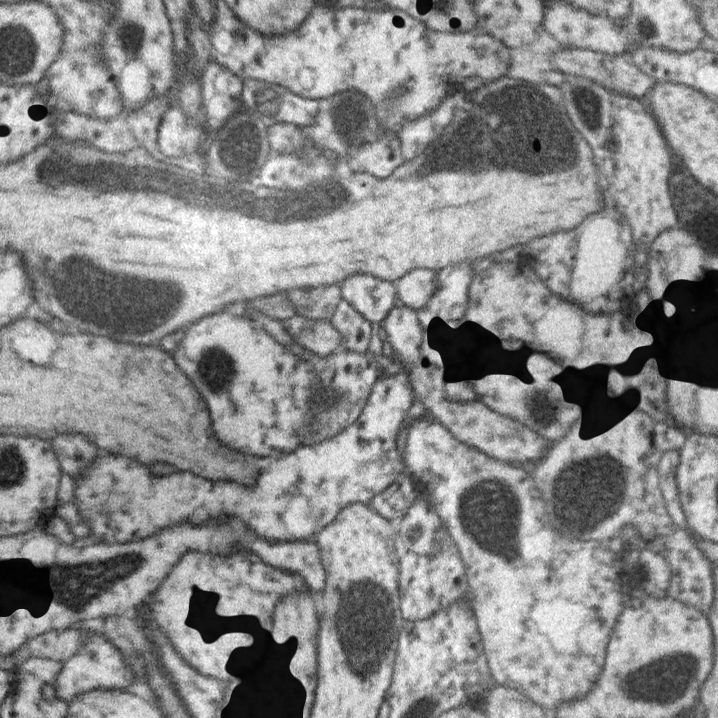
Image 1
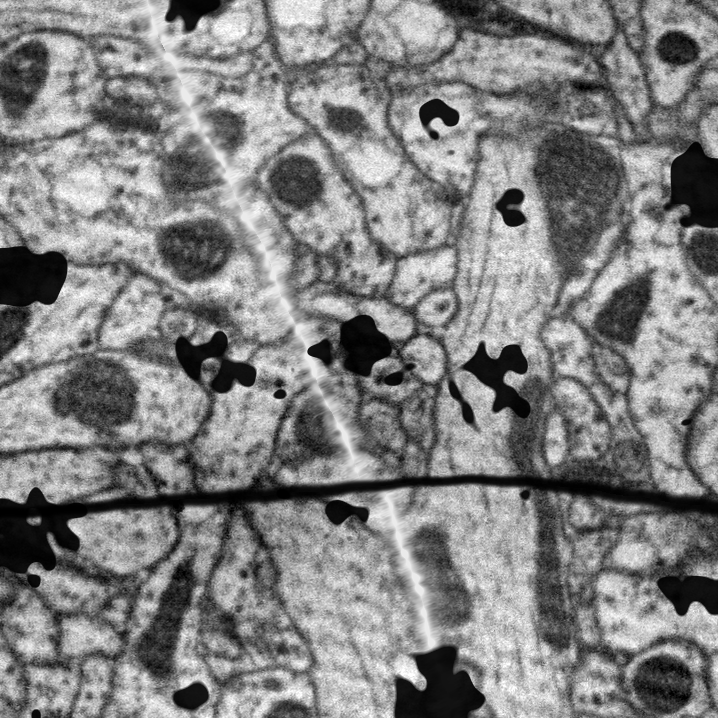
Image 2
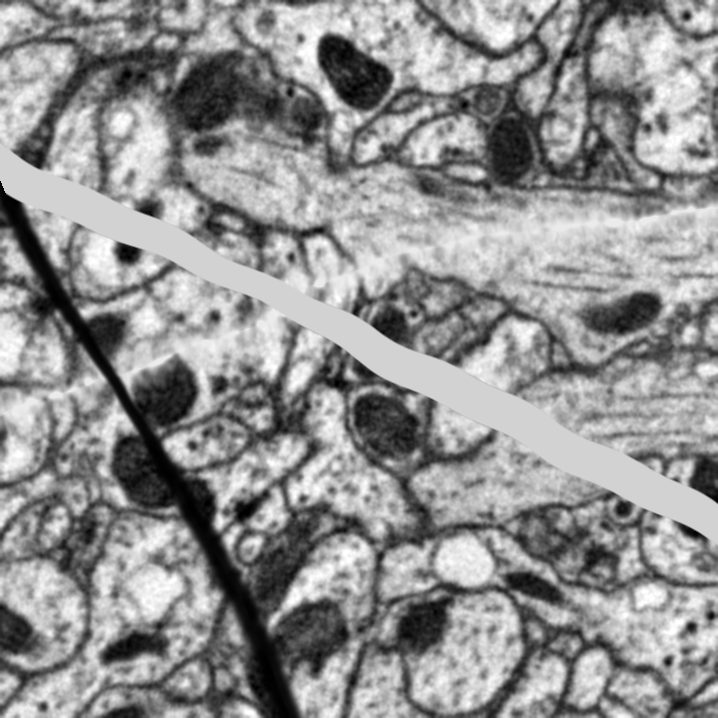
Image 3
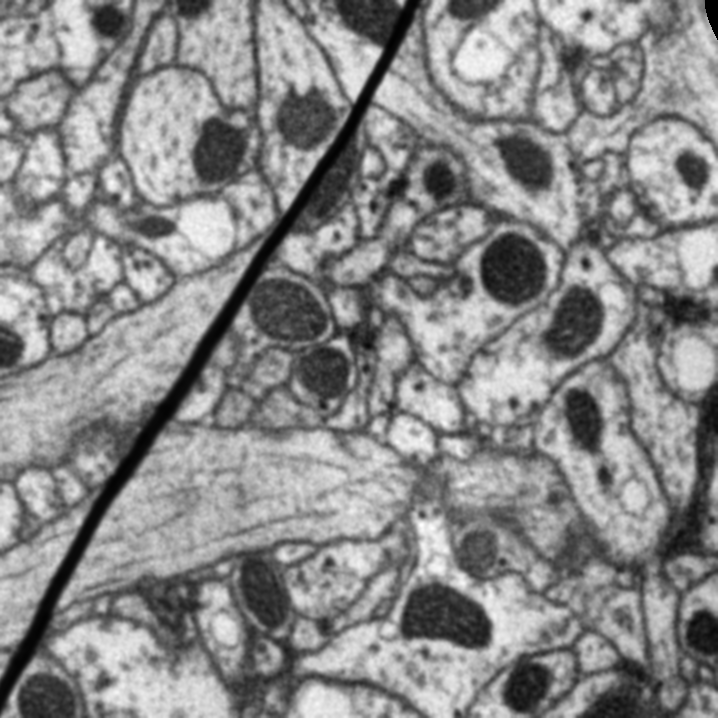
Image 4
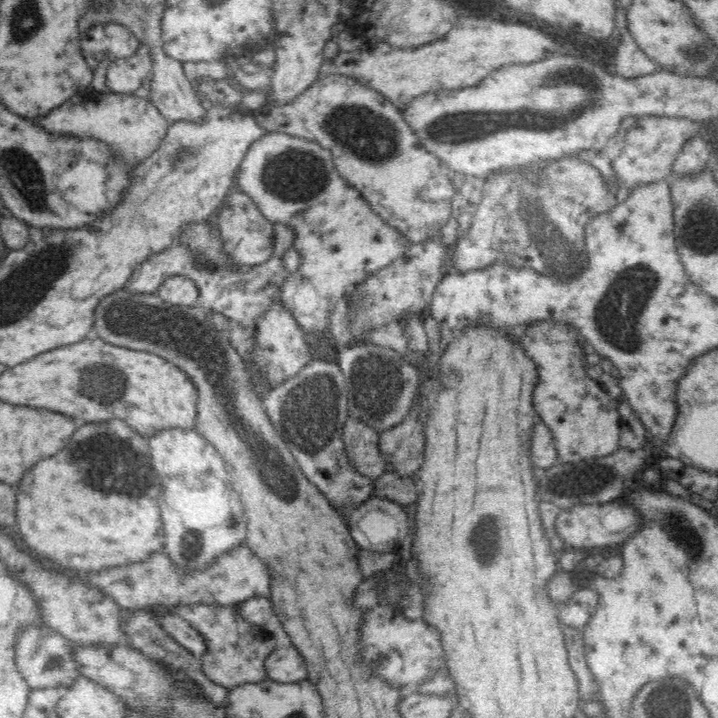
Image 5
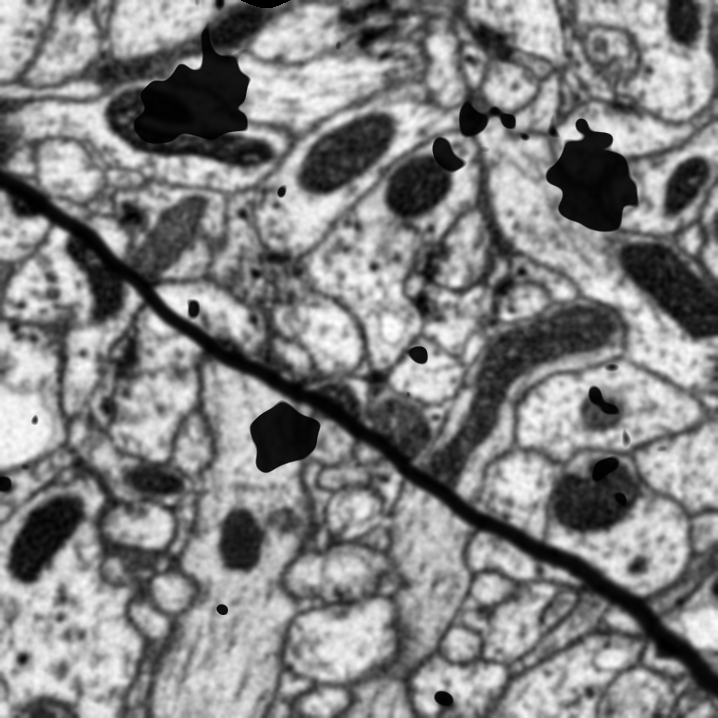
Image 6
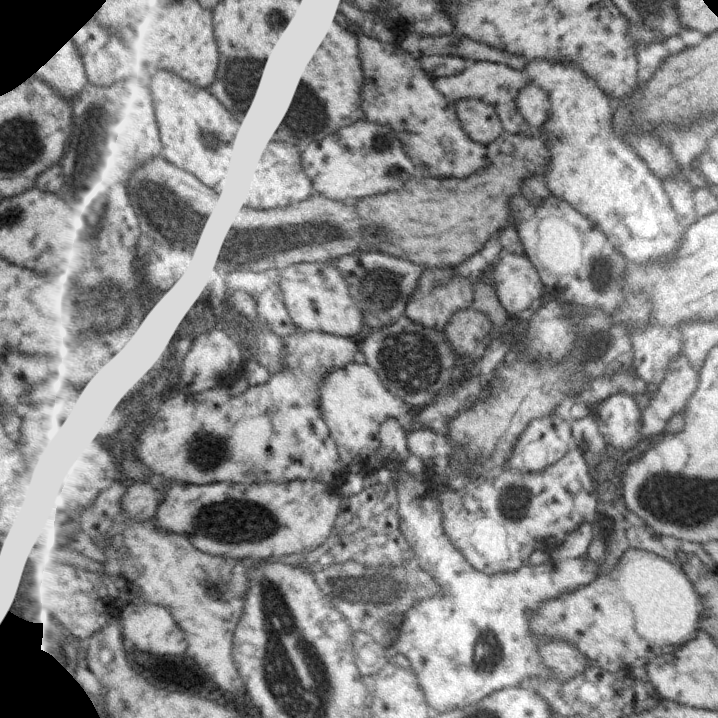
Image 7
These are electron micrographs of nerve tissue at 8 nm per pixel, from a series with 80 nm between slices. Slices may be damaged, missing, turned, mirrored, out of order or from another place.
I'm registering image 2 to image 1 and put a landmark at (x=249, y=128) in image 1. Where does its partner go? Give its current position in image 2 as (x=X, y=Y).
(x=601, y=475)

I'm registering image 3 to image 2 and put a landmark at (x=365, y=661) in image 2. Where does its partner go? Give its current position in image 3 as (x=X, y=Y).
(x=668, y=398)

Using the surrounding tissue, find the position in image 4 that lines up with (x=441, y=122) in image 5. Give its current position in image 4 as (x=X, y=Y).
(x=586, y=403)

